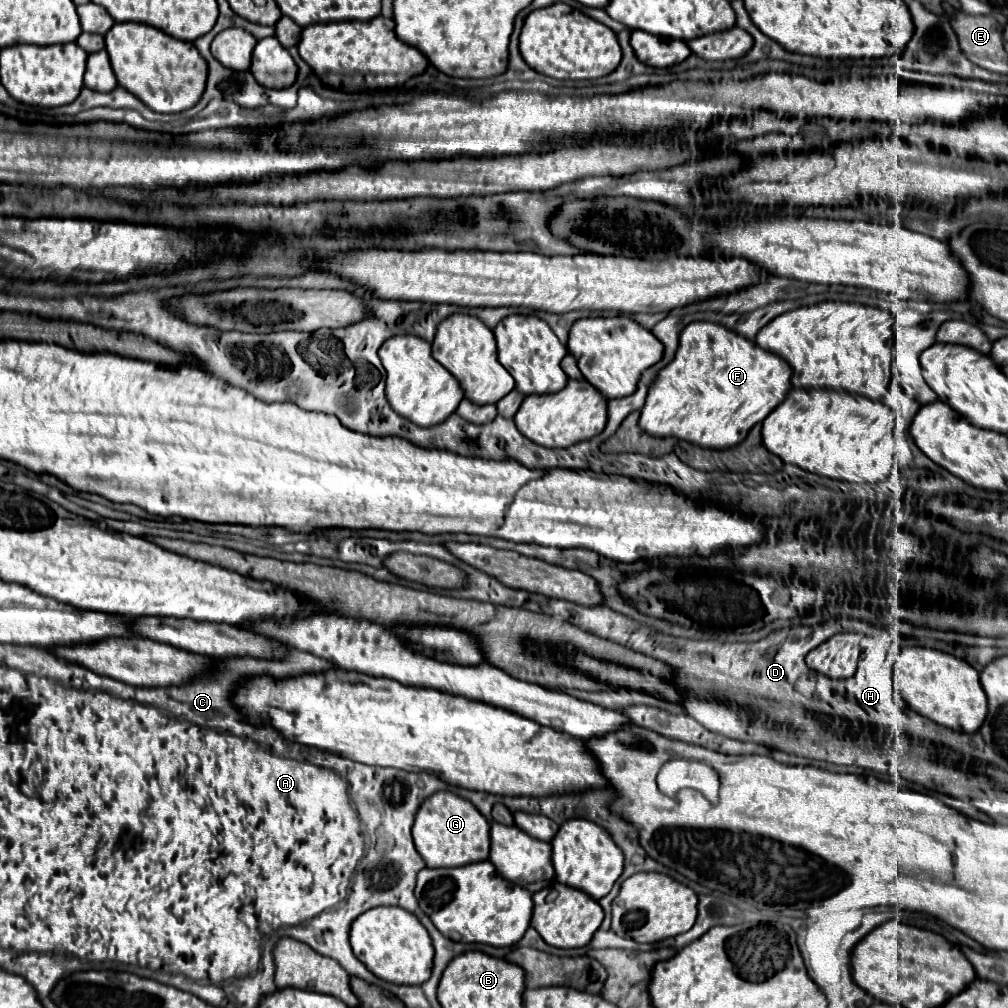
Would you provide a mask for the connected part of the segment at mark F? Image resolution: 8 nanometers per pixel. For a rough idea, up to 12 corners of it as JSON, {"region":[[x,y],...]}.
{"region":[[712,322],[680,334],[640,428],[740,444],[792,388],[780,356]]}

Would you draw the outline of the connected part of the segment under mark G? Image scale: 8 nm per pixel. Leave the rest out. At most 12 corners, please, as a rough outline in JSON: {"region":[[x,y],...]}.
{"region":[[436,792],[412,838],[428,868],[488,860],[488,820],[468,800]]}

